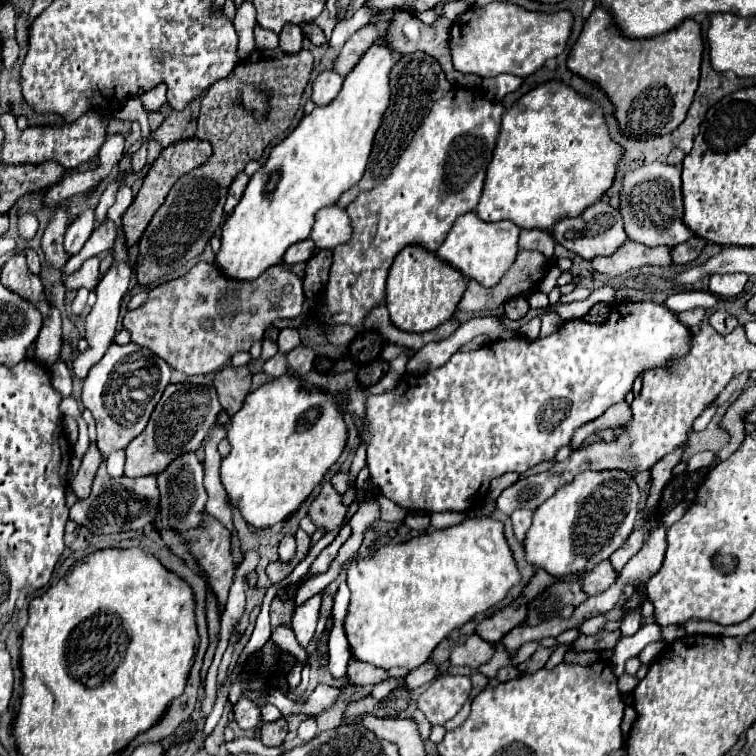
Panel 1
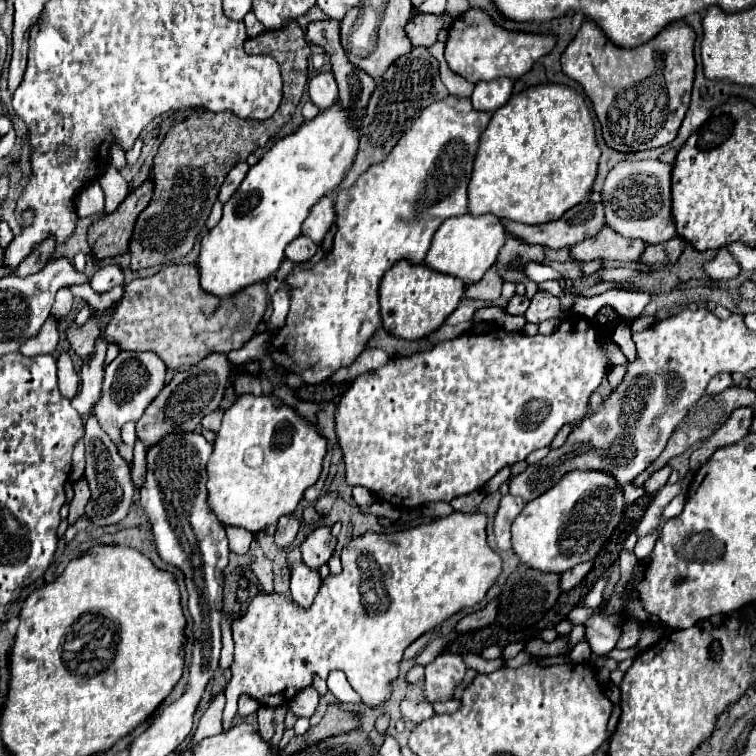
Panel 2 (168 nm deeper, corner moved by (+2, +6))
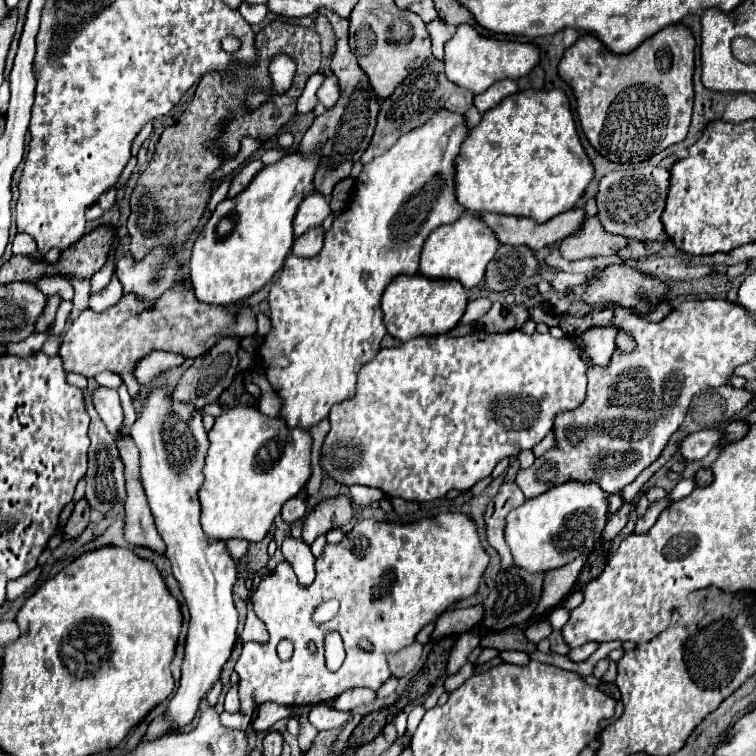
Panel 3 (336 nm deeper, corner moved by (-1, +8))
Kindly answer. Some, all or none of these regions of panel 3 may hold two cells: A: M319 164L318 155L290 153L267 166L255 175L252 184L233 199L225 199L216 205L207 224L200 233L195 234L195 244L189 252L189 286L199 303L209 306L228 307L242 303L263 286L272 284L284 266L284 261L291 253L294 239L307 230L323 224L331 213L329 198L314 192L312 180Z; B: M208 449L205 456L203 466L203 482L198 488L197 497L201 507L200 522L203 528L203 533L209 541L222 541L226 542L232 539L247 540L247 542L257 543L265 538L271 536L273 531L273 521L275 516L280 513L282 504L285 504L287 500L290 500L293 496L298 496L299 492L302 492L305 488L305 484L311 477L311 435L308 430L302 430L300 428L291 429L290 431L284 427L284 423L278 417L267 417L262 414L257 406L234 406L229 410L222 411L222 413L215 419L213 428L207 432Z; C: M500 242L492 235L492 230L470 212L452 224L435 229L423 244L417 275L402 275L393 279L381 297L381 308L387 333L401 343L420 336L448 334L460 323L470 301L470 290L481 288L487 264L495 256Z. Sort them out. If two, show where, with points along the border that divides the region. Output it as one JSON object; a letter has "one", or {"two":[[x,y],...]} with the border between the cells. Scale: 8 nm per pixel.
{"A":{"two":[[314,192],[307,195],[296,208],[292,221],[294,238]]},"B":"one","C":{"two":[[418,273],[430,279],[454,279],[469,291]]}}

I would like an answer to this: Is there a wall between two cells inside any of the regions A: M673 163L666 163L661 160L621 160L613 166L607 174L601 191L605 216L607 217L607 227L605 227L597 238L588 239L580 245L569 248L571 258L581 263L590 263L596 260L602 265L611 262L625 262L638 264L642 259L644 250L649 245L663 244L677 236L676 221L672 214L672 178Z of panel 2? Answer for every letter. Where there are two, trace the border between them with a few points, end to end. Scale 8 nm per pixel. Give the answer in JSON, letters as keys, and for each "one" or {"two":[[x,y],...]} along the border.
{"A":{"two":[[607,227],[611,227],[628,238],[638,238],[649,244]]}}

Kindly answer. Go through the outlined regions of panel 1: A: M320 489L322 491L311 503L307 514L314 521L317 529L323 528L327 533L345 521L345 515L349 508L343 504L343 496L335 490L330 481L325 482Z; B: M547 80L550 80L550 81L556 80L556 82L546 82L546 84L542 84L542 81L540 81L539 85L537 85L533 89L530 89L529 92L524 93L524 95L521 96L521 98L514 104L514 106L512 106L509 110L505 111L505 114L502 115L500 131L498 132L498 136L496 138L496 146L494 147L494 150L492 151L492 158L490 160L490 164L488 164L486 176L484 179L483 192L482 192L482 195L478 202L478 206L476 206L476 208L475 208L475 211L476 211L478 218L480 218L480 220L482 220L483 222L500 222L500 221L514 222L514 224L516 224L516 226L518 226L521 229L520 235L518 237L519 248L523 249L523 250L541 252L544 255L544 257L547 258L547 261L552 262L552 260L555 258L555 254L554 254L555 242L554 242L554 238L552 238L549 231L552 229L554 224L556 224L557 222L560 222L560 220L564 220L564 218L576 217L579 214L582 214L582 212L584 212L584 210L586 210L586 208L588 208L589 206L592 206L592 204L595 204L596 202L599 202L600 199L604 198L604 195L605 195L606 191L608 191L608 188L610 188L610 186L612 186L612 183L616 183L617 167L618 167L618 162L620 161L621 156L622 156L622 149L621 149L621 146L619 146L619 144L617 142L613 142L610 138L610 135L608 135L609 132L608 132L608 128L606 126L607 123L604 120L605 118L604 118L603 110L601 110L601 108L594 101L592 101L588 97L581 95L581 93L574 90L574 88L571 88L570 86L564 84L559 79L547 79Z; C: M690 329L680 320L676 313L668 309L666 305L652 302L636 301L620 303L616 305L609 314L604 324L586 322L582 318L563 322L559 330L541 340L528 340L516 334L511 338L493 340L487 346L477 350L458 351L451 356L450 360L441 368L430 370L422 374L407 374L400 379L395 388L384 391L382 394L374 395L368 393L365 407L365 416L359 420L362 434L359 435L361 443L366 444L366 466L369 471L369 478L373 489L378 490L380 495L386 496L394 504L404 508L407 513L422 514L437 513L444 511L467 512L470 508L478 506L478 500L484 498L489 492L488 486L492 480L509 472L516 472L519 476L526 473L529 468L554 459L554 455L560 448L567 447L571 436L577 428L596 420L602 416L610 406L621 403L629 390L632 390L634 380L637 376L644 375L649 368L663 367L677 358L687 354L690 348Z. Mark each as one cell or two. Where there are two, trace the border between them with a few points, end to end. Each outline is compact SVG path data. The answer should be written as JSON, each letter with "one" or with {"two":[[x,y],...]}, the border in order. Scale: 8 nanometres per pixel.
{"A":"one","B":{"two":[[521,229],[537,228],[548,231]]},"C":"one"}

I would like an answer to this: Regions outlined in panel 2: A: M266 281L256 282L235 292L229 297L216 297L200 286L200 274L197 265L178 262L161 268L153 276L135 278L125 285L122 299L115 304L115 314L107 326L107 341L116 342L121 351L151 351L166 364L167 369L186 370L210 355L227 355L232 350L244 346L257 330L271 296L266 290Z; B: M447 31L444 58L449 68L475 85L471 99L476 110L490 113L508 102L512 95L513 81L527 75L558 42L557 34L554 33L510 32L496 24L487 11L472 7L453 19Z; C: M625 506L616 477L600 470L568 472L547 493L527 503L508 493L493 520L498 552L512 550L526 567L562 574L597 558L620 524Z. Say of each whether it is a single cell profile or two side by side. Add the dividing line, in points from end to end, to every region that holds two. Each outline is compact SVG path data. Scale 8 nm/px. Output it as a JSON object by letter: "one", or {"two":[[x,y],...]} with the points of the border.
{"A":"one","B":{"two":[[513,80],[509,77],[501,76],[481,80],[475,85]]},"C":{"two":[[525,503],[510,527],[512,549]]}}

